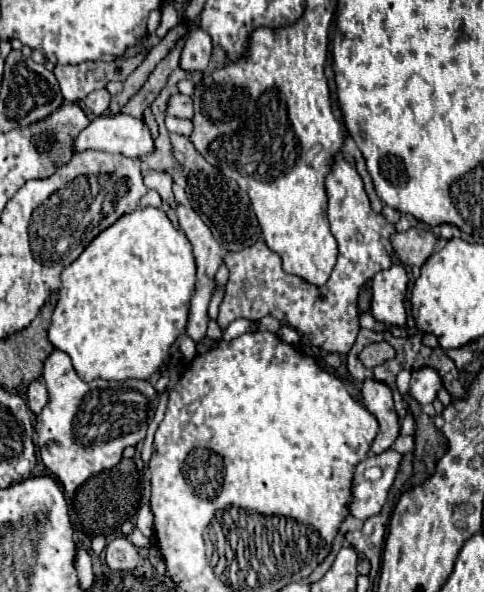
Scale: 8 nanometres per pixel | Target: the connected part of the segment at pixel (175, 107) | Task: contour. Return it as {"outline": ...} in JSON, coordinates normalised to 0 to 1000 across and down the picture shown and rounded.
{"outline":[[[370,155],[353,159],[345,172],[345,193],[362,199],[399,199],[399,169],[390,162],[378,162]]]}

